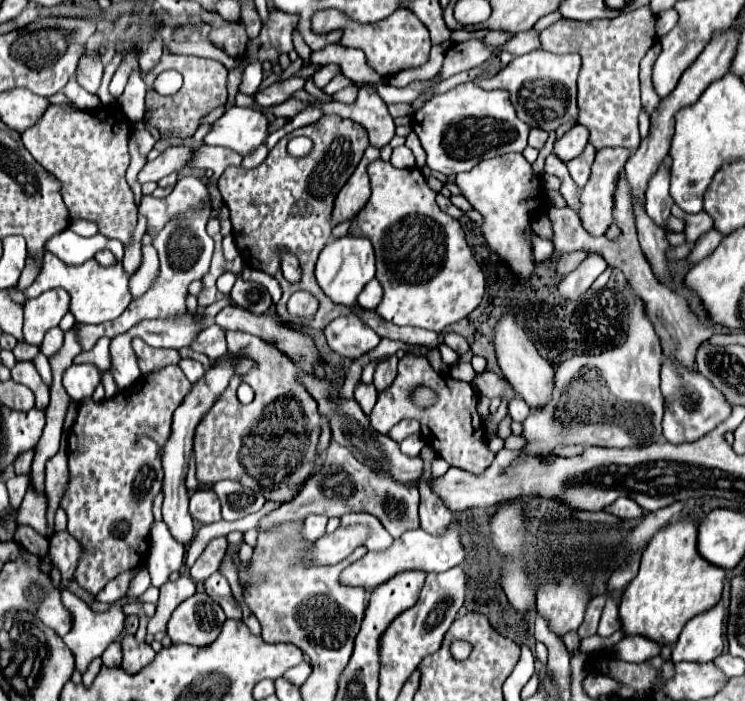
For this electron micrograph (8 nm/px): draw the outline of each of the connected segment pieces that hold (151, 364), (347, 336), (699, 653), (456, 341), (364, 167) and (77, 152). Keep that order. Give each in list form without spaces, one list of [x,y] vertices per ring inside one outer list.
[[[132,339],[132,349],[138,357],[138,367],[140,367],[142,375],[150,375],[154,371],[160,371],[166,365],[176,365],[180,361],[178,351],[174,351],[174,349],[152,349],[138,339]]]
[[[338,317],[328,329],[324,329],[328,345],[342,357],[358,359],[360,355],[372,351],[380,337],[368,325],[364,325],[358,317]]]
[[[716,603],[712,609],[696,615],[686,623],[672,649],[672,661],[708,663],[724,649],[724,617],[726,609]]]
[[[448,333],[446,337],[444,337],[444,343],[450,347],[450,349],[454,349],[458,355],[464,355],[470,347],[468,347],[468,343],[466,343],[466,339],[462,337],[462,335],[458,335],[458,333]]]
[[[368,147],[360,165],[356,167],[356,171],[352,173],[352,177],[348,179],[348,183],[340,189],[338,197],[336,197],[336,207],[332,211],[332,219],[336,223],[352,219],[368,201],[370,197],[370,177],[368,177],[368,165],[372,161],[380,159],[380,151]]]
[[[50,105],[48,113],[32,127],[22,133],[22,141],[32,157],[60,181],[60,191],[64,203],[70,211],[70,219],[88,219],[98,225],[98,231],[110,239],[118,239],[124,247],[132,243],[132,231],[136,227],[136,203],[130,185],[126,183],[126,169],[130,165],[128,155],[128,137],[130,125],[120,117],[116,105],[100,107],[94,111],[68,111],[62,105]]]

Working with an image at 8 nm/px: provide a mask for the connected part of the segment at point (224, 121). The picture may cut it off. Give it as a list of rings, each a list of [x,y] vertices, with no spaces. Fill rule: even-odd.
[[[230,107],[204,137],[206,145],[228,147],[242,157],[256,151],[268,137],[268,119],[254,109]]]

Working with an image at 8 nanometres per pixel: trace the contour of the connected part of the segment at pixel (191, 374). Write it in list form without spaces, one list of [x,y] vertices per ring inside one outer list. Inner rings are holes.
[[[188,358],[182,359],[179,366],[191,383],[198,381],[205,373],[205,369],[200,362]]]

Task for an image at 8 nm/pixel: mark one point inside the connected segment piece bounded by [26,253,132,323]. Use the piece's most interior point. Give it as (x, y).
(97, 293)

